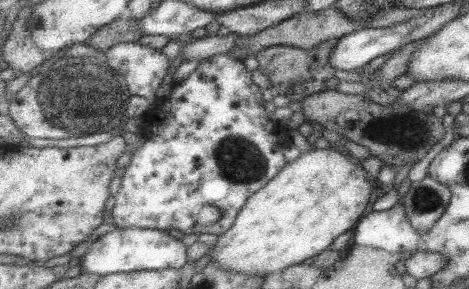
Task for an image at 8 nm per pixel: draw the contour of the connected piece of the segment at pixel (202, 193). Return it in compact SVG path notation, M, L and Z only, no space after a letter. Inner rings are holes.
M228 53L216 54L208 59L200 60L198 66L179 84L176 85L167 98L154 101L150 110L144 114L144 119L158 119L154 121L154 129L152 125L146 127L146 139L141 139L140 148L132 151L130 154L130 163L121 171L117 188L114 191L115 204L111 208L111 217L117 228L121 229L158 229L167 232L170 229L175 229L182 234L215 234L220 236L224 234L232 226L238 210L242 208L244 202L263 185L266 185L270 179L273 179L280 169L285 165L282 149L286 149L291 145L289 137L289 127L281 126L270 120L268 111L262 106L261 92L262 90L250 80L250 72L240 59L233 58ZM202 205L214 205L220 210L220 217L211 223L211 225L202 226L201 223L196 223L194 218L198 214L198 210Z

